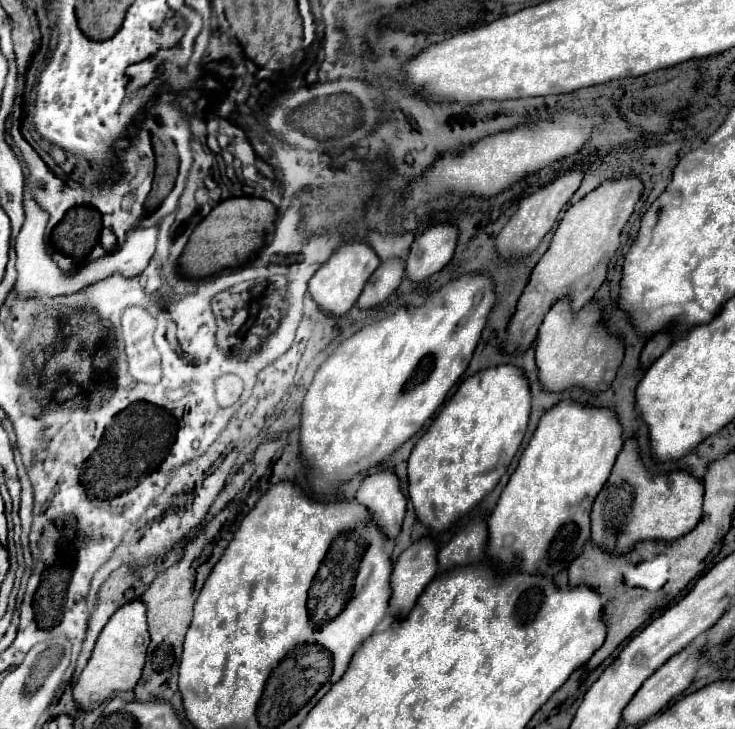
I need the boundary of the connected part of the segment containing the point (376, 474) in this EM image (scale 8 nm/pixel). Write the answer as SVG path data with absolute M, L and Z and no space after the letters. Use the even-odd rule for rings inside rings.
M370 470L362 480L356 500L374 512L374 518L388 538L396 538L406 512L406 498L400 490L400 478L394 470Z

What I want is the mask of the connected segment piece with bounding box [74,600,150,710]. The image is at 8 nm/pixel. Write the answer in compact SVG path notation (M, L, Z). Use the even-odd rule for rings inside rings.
M132 600L120 606L100 632L92 656L86 668L82 670L78 682L74 684L74 700L80 704L80 708L82 710L98 708L104 700L108 700L108 694L132 690L142 676L148 642L150 634L146 626L146 604L142 600Z

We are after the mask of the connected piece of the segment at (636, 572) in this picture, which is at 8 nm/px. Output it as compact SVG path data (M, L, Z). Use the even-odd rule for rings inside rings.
M654 558L652 562L638 562L634 568L624 572L624 586L640 586L658 590L668 580L668 566L664 558Z

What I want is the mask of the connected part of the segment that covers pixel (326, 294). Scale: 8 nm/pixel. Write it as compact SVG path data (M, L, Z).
M350 240L342 246L338 246L334 250L334 254L328 258L328 262L324 262L316 270L316 274L310 278L308 292L312 294L314 302L324 312L330 312L334 316L342 316L358 300L360 290L364 288L364 282L370 278L370 274L376 270L378 264L380 264L380 258L376 256L376 252L368 244L364 244L362 240Z

